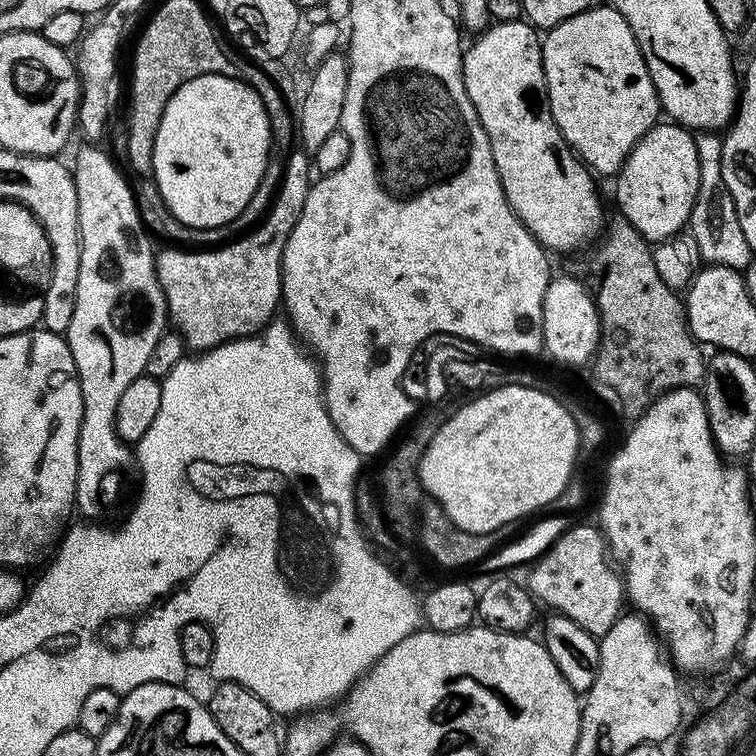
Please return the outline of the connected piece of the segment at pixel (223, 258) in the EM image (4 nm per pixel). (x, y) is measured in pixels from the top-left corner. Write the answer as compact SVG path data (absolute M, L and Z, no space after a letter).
M299 150L289 158L288 164L283 165L280 183L276 189L276 195L268 209L266 215L249 231L247 234L241 235L239 238L233 239L231 242L225 243L223 246L213 247L211 250L190 250L194 252L179 252L179 247L168 246L165 252L157 251L156 258L156 273L158 274L158 282L162 286L162 294L166 298L166 306L168 307L168 318L171 327L180 333L184 339L185 345L192 350L207 350L216 348L220 344L224 344L228 340L241 340L244 336L254 336L260 333L268 324L273 323L276 312L276 307L279 309L282 304L280 295L280 263L282 262L282 254L286 242L290 238L290 230L294 230L294 222L298 222L298 218L302 214L302 206L306 206L306 194L310 187L310 179L308 180L308 166L310 170L310 156L307 151Z

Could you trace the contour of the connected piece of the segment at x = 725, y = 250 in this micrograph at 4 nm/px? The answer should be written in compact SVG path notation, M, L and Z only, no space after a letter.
M702 132L696 136L700 185L692 207L690 233L698 242L701 261L705 265L721 264L727 268L743 270L754 258L754 249L746 242L742 226L738 226L738 210L726 182L722 182L722 139L717 133Z

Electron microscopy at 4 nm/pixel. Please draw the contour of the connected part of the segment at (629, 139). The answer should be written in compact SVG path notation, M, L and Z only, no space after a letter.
M601 6L591 8L585 12L579 12L563 20L561 24L556 24L554 27L547 29L546 35L542 40L542 47L544 50L544 77L548 87L548 108L552 111L552 117L558 126L558 130L564 135L565 142L572 147L573 152L588 165L589 169L597 177L615 177L626 162L626 158L634 150L636 143L658 123L662 116L660 99L656 93L654 82L650 78L650 70L646 70L646 62L642 58L642 50L630 30L630 26L626 26L626 18L622 18L622 14L618 14L618 10L614 10L611 6Z

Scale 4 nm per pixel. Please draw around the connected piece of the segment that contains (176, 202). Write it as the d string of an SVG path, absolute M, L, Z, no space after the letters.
M206 74L178 86L158 122L150 173L170 214L178 222L192 228L221 228L242 214L258 190L273 155L272 124L268 119L270 113L262 98L236 76Z

